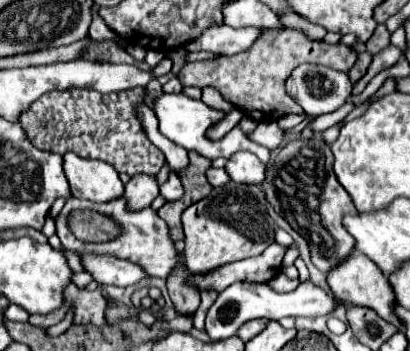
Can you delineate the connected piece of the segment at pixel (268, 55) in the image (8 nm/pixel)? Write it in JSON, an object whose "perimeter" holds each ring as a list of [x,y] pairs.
{"perimeter":[[[265,29],[265,33],[257,39],[253,49],[233,57],[217,57],[207,61],[196,61],[183,65],[177,75],[183,87],[215,87],[239,111],[247,111],[245,115],[255,121],[275,121],[289,113],[303,113],[299,105],[293,105],[293,99],[285,91],[285,79],[291,71],[301,63],[317,63],[327,65],[337,71],[349,71],[357,59],[357,51],[353,47],[345,47],[343,43],[327,45],[325,41],[313,41],[299,29]]]}

